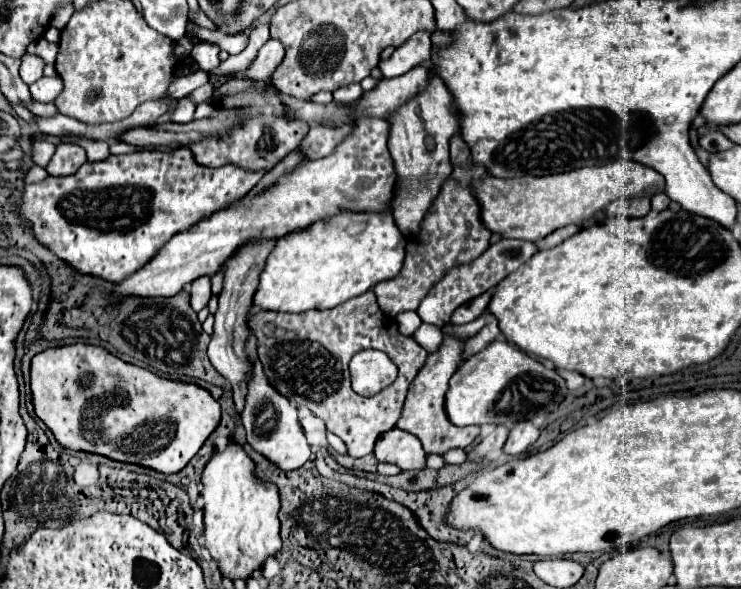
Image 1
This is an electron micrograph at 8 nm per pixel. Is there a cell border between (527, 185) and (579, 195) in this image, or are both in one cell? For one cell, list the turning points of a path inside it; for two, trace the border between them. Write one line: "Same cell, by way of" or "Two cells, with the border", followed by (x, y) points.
Same cell, by way of (554, 183)

